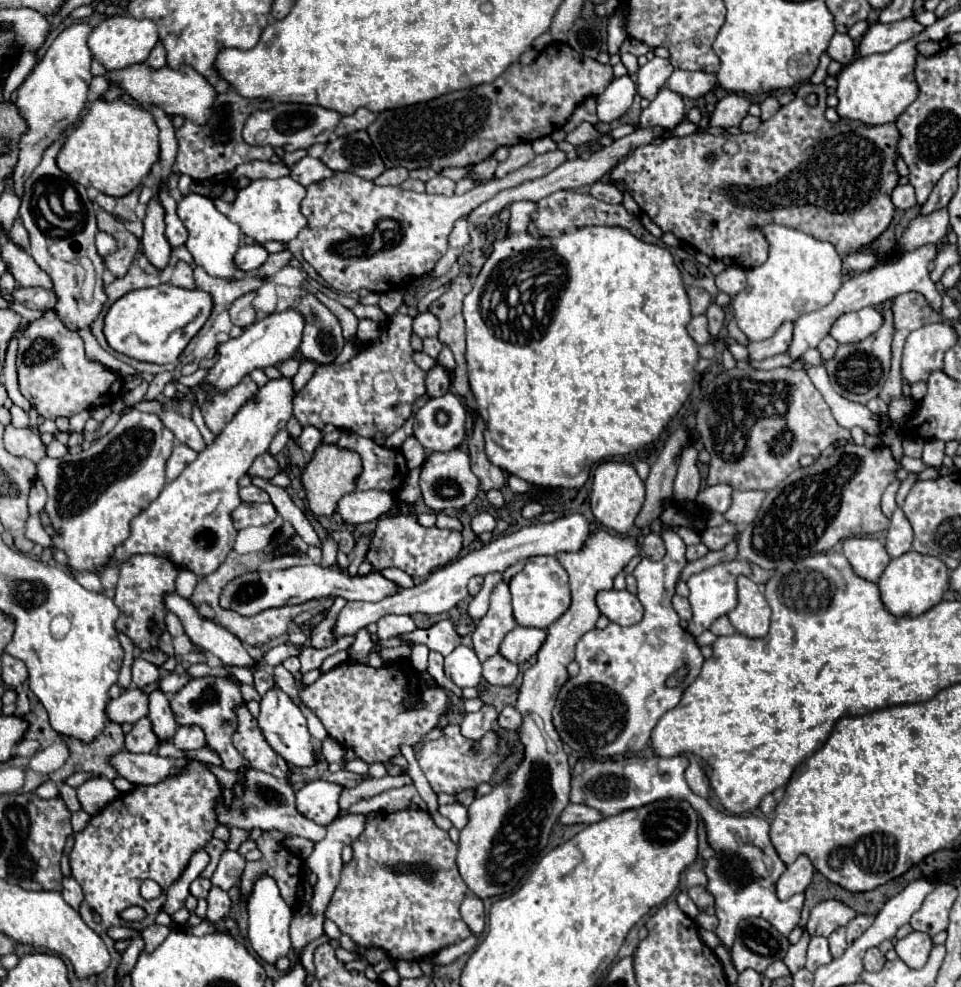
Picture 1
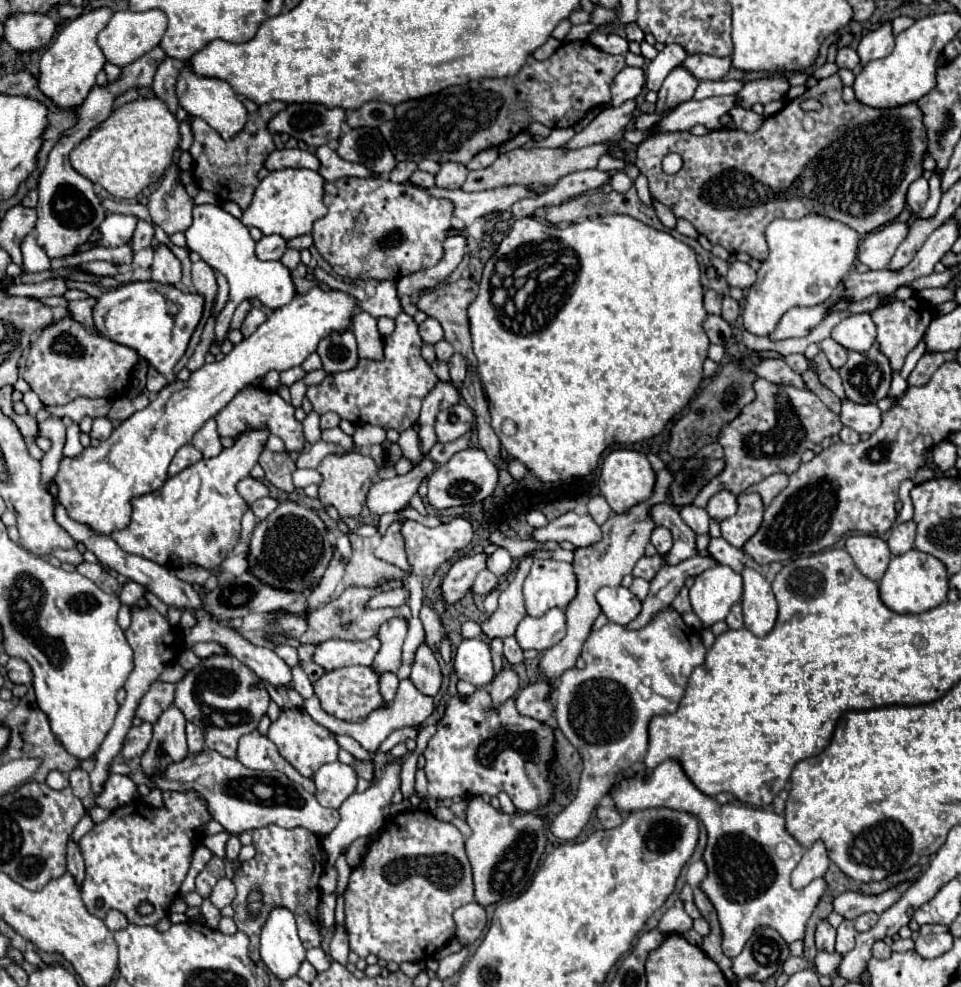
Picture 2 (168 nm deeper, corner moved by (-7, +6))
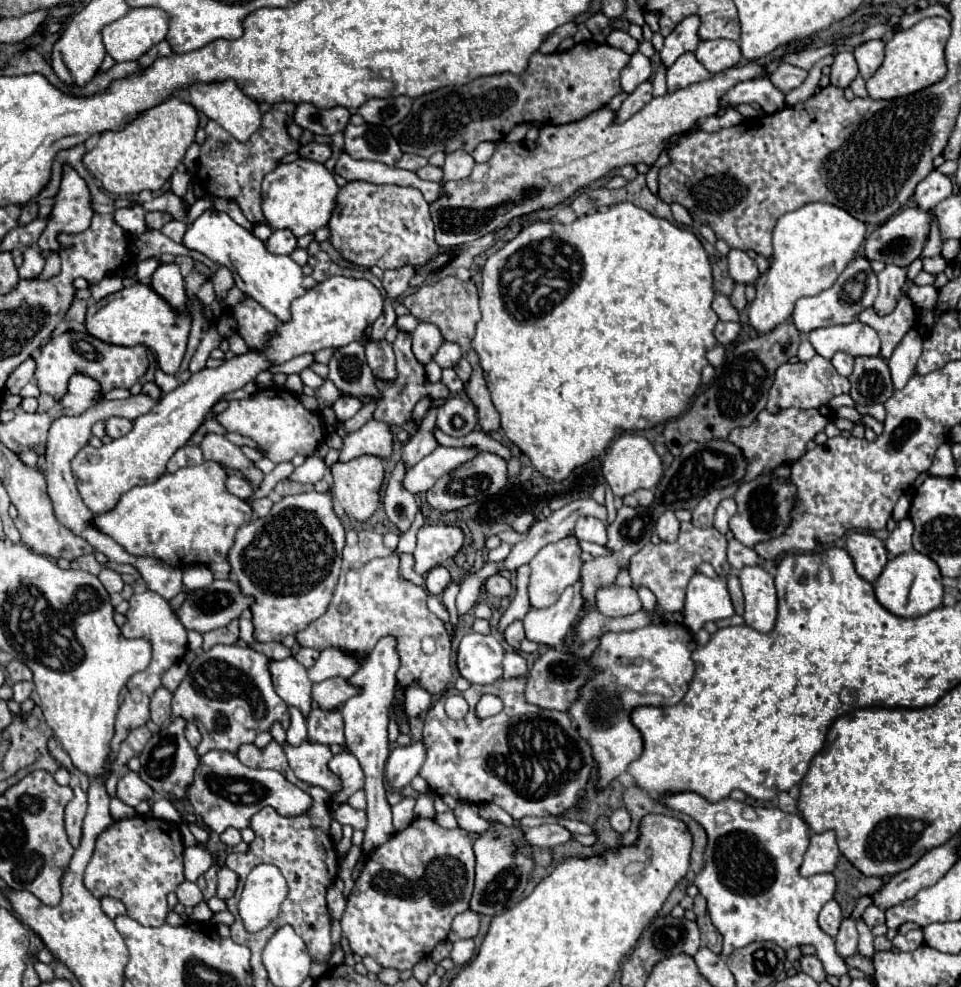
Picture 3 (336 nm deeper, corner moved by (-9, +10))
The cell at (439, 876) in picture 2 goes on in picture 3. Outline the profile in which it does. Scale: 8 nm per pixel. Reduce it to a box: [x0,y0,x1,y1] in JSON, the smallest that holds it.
[341,819,475,971]

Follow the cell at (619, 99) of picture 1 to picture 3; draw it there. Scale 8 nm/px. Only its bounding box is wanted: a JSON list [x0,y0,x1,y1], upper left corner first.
[621,51,651,93]

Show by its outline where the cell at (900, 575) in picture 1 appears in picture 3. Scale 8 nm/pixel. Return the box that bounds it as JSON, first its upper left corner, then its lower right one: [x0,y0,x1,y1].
[873,551,943,617]

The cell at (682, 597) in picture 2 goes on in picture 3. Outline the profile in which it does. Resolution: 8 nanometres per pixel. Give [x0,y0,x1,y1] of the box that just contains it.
[629,523,736,613]

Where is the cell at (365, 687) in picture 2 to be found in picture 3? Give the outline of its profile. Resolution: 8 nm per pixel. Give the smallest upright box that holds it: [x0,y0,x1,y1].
[313,677,359,711]

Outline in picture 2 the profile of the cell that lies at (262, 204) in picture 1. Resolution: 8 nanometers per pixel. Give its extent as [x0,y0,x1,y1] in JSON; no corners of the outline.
[241,169,327,239]

